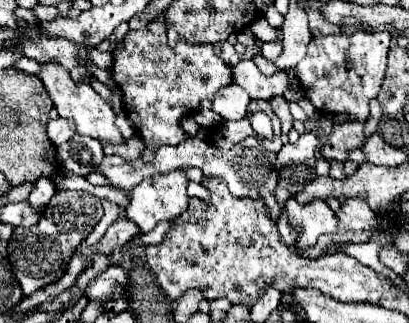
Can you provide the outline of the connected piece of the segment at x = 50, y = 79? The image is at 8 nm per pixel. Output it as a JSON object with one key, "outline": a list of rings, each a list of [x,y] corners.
{"outline":[[[42,63],[38,77],[42,79],[46,91],[50,93],[50,99],[54,103],[54,107],[58,109],[58,115],[64,119],[72,119],[76,123],[76,133],[78,135],[90,135],[94,139],[100,141],[108,141],[108,143],[122,143],[122,135],[118,131],[118,127],[114,125],[114,111],[110,107],[108,101],[104,101],[90,83],[74,83],[74,79],[70,77],[70,73],[64,67],[58,67],[58,63]]]}

